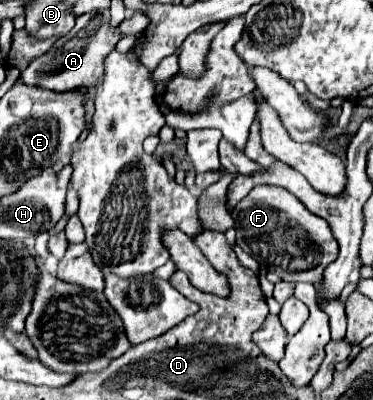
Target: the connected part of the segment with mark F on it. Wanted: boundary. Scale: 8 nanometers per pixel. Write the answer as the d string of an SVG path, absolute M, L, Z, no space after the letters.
M254 187L242 201L238 201L230 215L236 223L234 229L240 231L236 233L236 243L260 263L260 269L276 273L282 281L308 281L318 285L326 265L338 257L338 245L328 223L312 215L300 199L282 187Z

